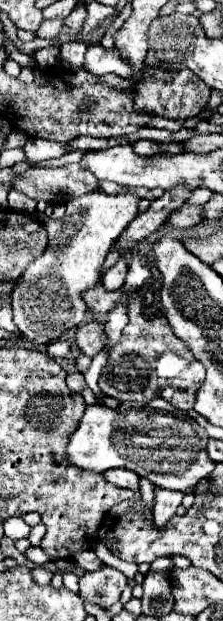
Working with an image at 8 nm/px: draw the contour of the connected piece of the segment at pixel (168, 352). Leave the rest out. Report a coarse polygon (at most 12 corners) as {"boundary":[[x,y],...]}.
{"boundary":[[128,301],[122,341],[98,381],[118,401],[164,387],[188,411],[204,367],[162,315]]}

